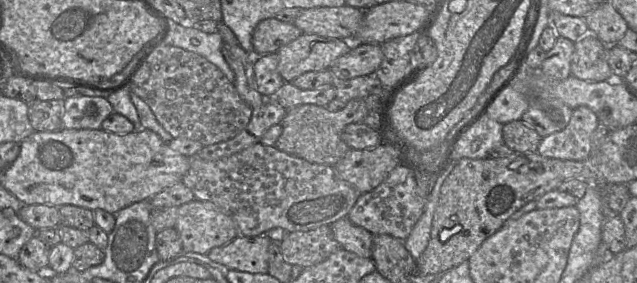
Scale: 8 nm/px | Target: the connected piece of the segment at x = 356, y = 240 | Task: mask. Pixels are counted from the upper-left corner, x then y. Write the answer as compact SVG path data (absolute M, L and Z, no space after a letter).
M348 217L341 218L330 224L335 240L341 248L359 257L372 257L374 235L363 227L353 224Z

